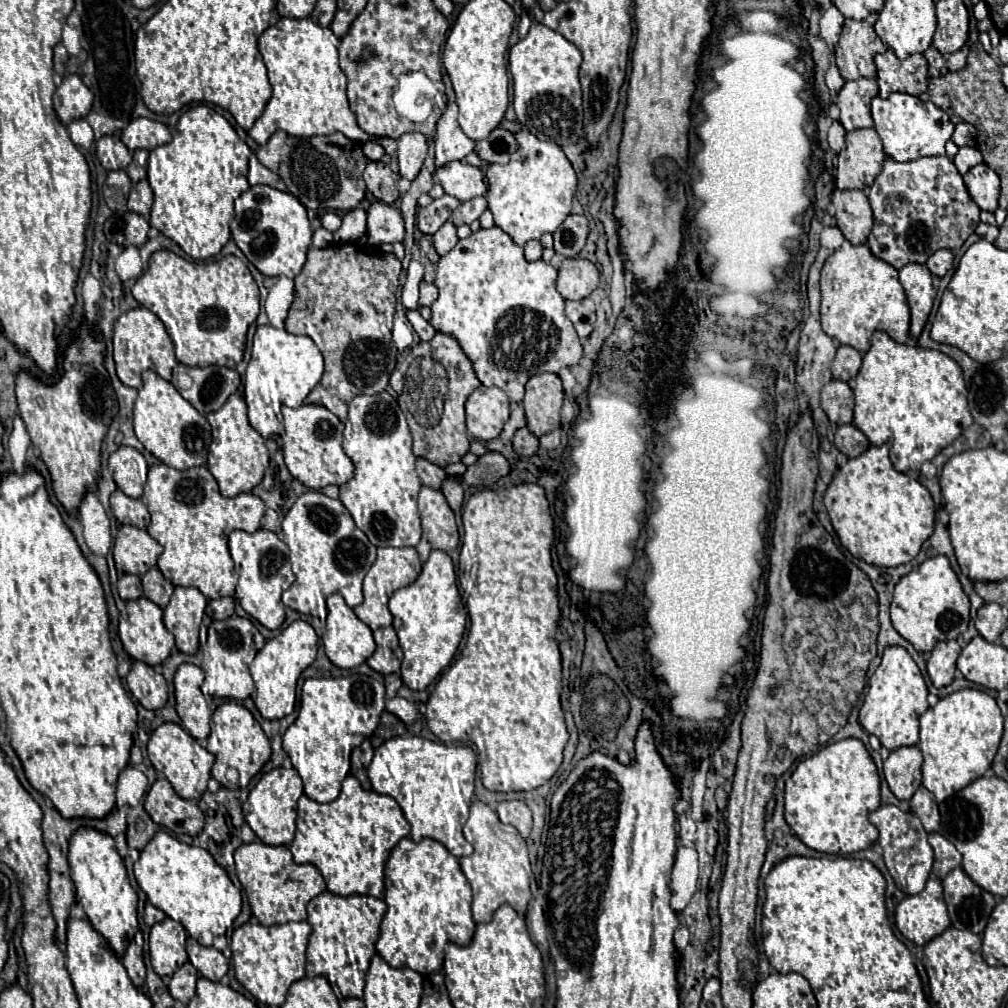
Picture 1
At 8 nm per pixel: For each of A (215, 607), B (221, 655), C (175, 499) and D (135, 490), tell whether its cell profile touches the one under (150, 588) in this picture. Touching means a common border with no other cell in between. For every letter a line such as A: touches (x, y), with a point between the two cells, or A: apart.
A: apart
B: apart
C: touches (164, 575)
D: apart

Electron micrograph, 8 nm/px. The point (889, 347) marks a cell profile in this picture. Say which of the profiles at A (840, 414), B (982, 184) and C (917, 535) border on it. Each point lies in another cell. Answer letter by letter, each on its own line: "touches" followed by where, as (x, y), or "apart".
A: touches (853, 406)
B: apart
C: touches (889, 457)

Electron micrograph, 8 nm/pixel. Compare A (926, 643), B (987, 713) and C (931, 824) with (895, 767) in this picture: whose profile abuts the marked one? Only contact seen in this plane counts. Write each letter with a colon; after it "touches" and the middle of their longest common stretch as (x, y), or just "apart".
A: apart
B: touches (922, 763)
C: touches (914, 793)

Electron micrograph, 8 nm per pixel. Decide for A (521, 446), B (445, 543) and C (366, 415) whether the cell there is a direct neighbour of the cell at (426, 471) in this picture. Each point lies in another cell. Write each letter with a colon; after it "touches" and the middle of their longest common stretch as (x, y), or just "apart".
A: apart
B: touches (431, 487)
C: touches (416, 471)

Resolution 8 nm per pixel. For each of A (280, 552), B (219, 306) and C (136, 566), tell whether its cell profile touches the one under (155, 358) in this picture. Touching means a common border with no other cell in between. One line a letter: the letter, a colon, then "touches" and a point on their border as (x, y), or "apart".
A: apart
B: touches (164, 327)
C: apart

